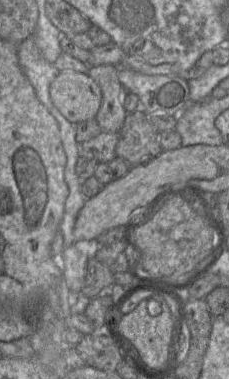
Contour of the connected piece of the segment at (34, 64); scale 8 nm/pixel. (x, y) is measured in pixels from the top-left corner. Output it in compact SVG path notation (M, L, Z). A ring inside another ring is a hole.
M33 34L18 45L18 60L39 101L49 110L53 110L55 105L51 101L49 88L59 71L54 64L41 56L35 45Z

